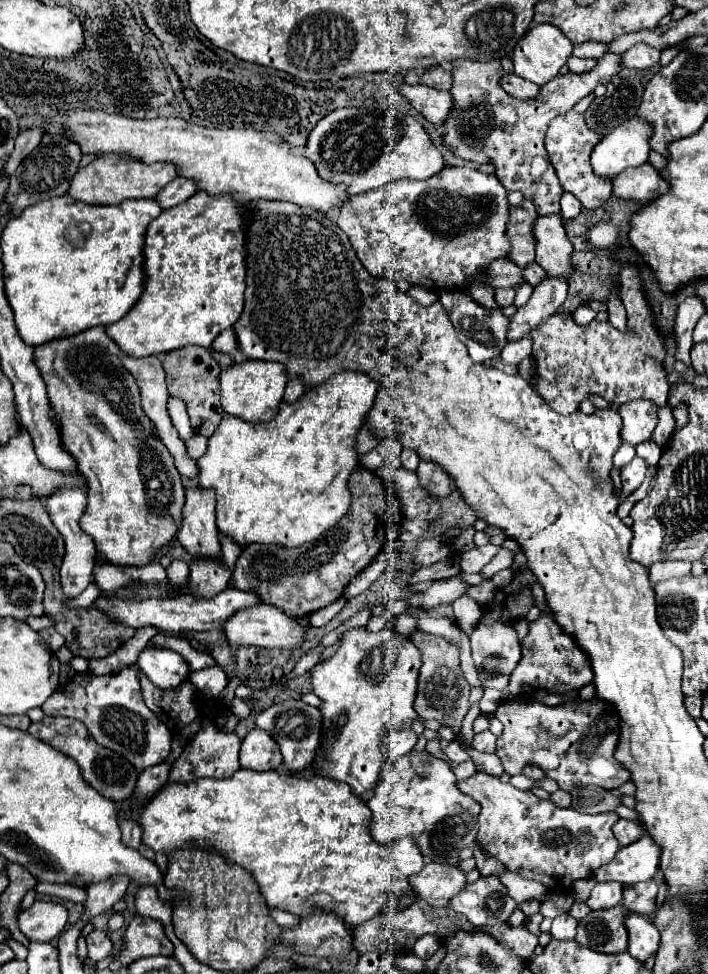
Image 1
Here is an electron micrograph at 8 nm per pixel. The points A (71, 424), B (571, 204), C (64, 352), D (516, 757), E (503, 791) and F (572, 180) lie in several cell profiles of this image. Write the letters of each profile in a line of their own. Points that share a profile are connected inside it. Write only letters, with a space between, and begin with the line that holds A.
A C
B
D
E
F

